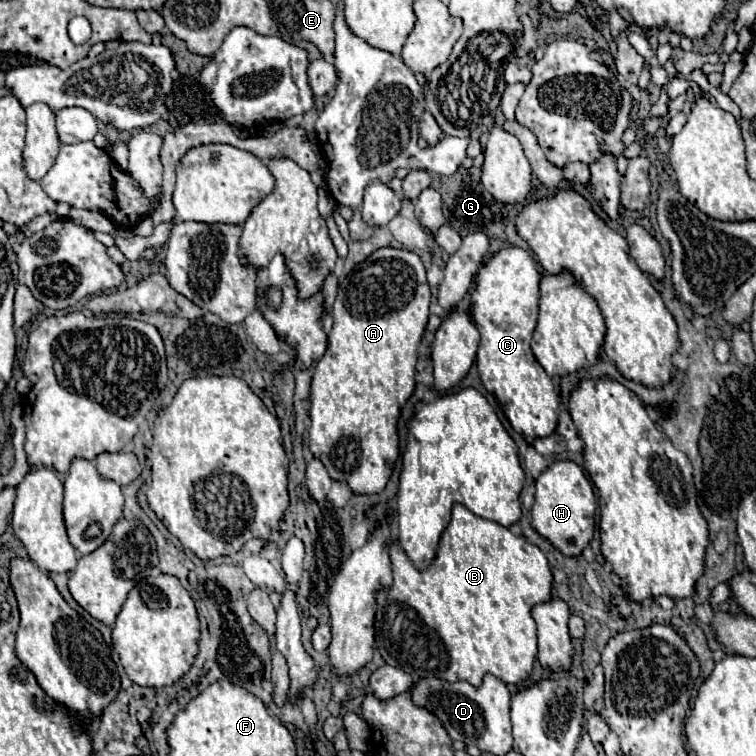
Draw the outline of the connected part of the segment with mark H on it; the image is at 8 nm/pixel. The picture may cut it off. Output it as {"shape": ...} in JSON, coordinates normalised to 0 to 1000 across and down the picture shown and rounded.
{"shape":[[[753,607],[734,610],[710,631],[708,642],[710,652],[702,673],[705,700],[721,713],[726,713],[745,734],[750,737],[769,734],[769,729],[779,721],[784,710],[787,673],[790,673],[784,644],[774,631],[771,620]]]}

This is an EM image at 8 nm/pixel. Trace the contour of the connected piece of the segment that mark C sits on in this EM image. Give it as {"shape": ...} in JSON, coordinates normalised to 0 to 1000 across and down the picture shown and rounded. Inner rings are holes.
{"shape":[[[668,327],[634,356],[623,388],[623,422],[636,440],[631,488],[642,515],[660,530],[676,565],[689,575],[724,578],[737,565],[739,525],[731,501],[710,480],[700,454],[710,427],[713,358],[705,337]]]}

